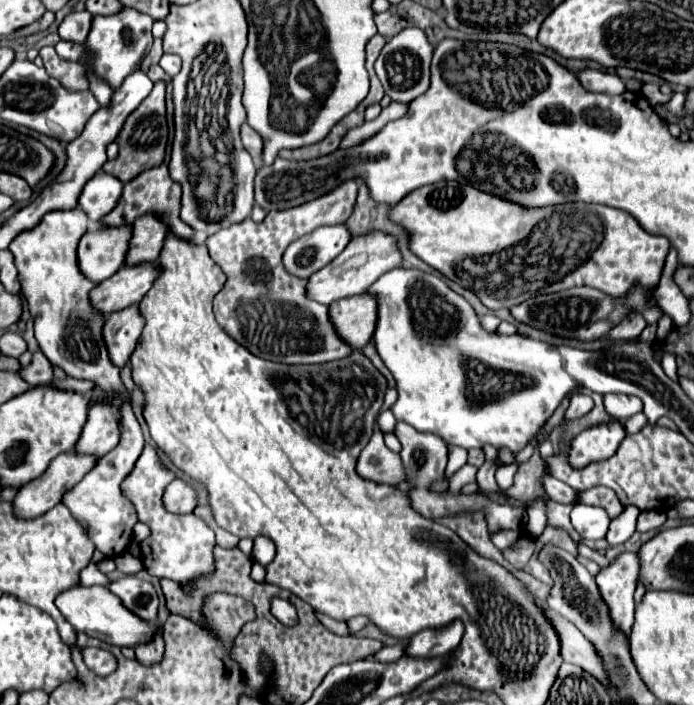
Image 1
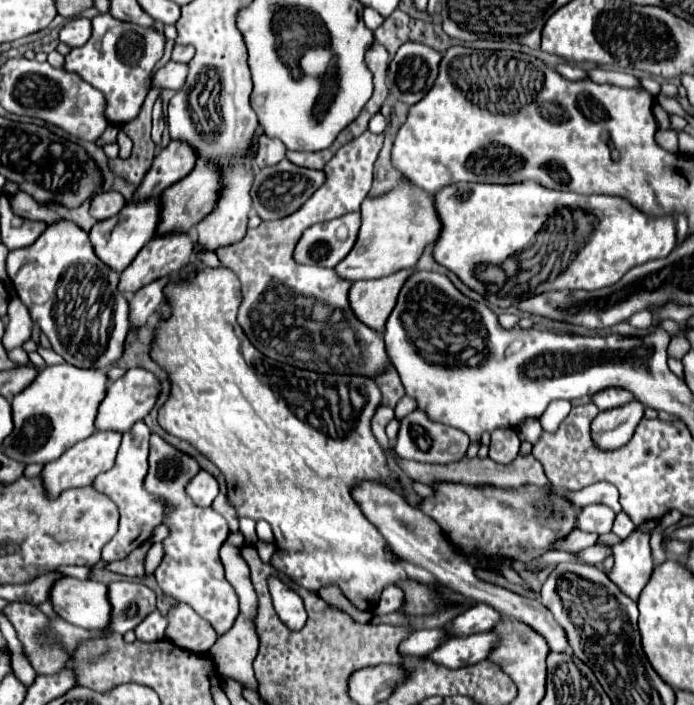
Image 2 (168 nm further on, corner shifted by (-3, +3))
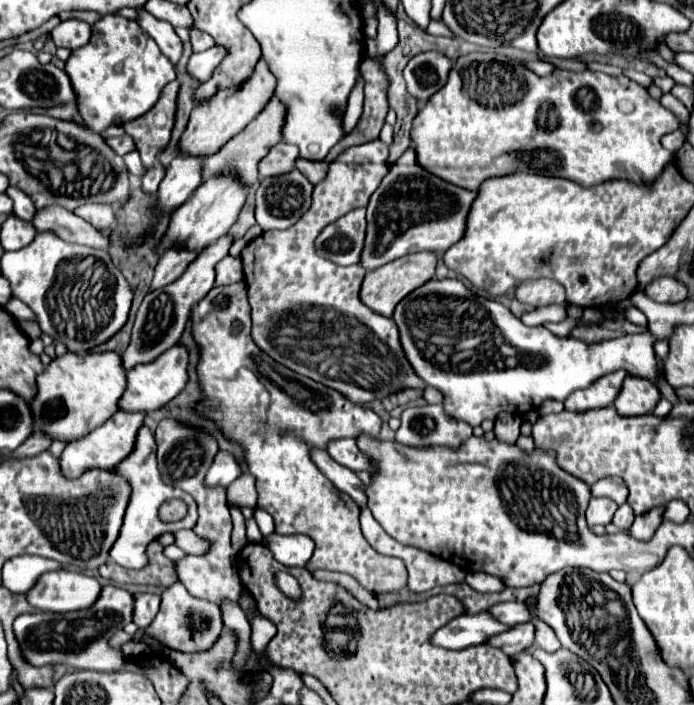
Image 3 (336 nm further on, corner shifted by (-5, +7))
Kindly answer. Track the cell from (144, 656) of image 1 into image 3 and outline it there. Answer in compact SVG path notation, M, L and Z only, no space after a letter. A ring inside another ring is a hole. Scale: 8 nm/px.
M134 593L134 623L146 629L160 609L160 595L154 593Z

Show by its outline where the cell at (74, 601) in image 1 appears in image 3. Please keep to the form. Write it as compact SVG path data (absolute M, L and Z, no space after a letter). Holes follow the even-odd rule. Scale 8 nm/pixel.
M60 569L44 573L26 593L26 601L40 611L66 613L88 609L98 599L100 589L94 577Z

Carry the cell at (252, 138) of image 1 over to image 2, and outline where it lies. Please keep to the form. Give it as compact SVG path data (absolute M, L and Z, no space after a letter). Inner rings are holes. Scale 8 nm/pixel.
M260 135L258 139L258 153L256 153L256 165L258 167L268 167L276 165L282 157L286 155L286 147L280 139L272 139L268 135Z

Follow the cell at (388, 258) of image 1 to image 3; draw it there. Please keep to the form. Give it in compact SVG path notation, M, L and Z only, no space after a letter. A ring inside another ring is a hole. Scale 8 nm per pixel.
M406 149L370 197L362 267L368 271L378 269L396 261L396 257L416 251L448 251L464 237L468 207L472 207L474 199L476 191L462 189L428 173L416 161L414 149Z

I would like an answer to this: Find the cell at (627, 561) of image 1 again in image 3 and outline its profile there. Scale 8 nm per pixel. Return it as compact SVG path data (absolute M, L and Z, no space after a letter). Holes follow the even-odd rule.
M666 507L660 509L650 509L648 513L636 517L634 525L630 527L630 535L634 535L640 541L648 541L652 537L652 533L658 529L658 525L662 523L662 513Z

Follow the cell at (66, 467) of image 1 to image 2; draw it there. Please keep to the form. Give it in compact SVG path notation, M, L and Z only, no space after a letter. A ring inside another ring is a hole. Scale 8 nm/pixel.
M92 433L88 439L78 441L76 445L72 445L60 459L52 461L50 465L46 465L40 473L46 495L48 497L58 497L62 491L66 489L74 489L74 487L86 487L92 483L92 479L102 473L108 471L114 465L114 457L118 451L122 435L120 433Z

